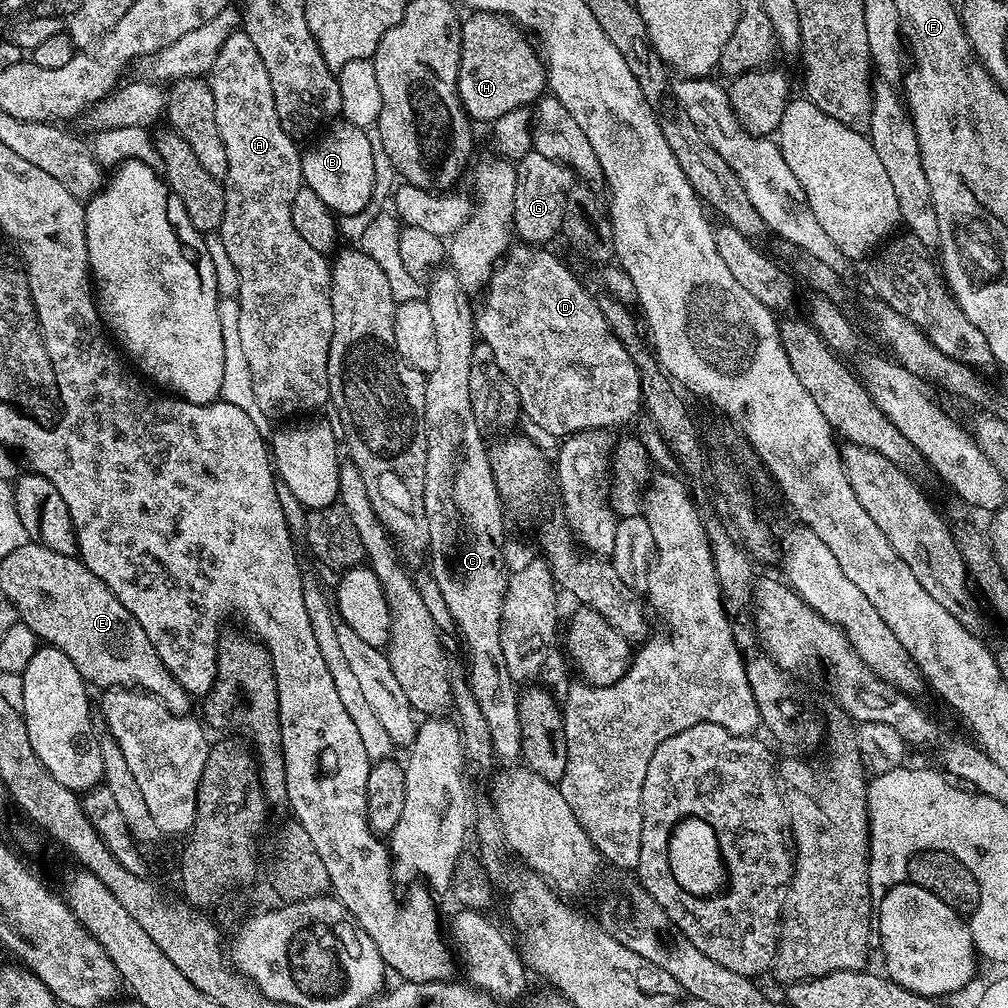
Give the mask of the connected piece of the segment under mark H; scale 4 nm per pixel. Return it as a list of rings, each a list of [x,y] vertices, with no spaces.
[[[472,12],[463,17],[460,26],[460,65],[456,89],[469,120],[493,122],[515,108],[535,105],[546,88],[544,62],[537,49],[524,41],[525,33],[513,24],[507,16],[493,12]]]

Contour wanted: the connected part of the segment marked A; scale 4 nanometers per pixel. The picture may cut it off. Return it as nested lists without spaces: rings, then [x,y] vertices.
[[[243,30],[232,32],[218,50],[217,58],[214,59],[210,73],[210,83],[214,96],[214,118],[218,126],[218,134],[222,138],[222,146],[226,146],[226,162],[228,173],[222,177],[224,189],[224,213],[218,229],[218,243],[224,248],[224,252],[230,258],[234,270],[238,270],[240,279],[240,313],[238,314],[238,339],[242,342],[242,351],[246,354],[246,362],[250,366],[250,378],[254,378],[254,398],[258,406],[269,418],[276,416],[299,417],[301,414],[312,414],[315,408],[329,403],[328,395],[328,355],[330,354],[330,338],[334,334],[334,310],[330,306],[330,280],[331,269],[325,253],[303,241],[300,234],[295,230],[291,220],[291,206],[295,194],[302,187],[300,173],[301,149],[296,149],[297,141],[288,136],[278,122],[278,113],[274,106],[274,96],[271,93],[270,77],[263,66],[261,55],[254,48],[254,43]]]

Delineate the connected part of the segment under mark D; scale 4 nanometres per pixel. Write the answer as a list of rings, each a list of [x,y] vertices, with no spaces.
[[[523,242],[515,243],[509,247],[507,255],[492,272],[488,282],[485,293],[487,295],[486,303],[483,304],[481,312],[479,309],[476,316],[477,335],[483,343],[488,344],[494,351],[494,358],[497,359],[498,366],[501,367],[503,374],[510,379],[510,382],[518,391],[523,415],[546,430],[553,438],[563,438],[578,431],[612,430],[612,427],[622,426],[634,419],[637,412],[639,414],[642,408],[641,378],[640,372],[637,370],[635,357],[631,356],[628,348],[618,341],[617,335],[614,334],[609,323],[606,322],[605,315],[602,314],[599,301],[594,296],[592,298],[573,272],[548,250],[550,249],[527,245]]]

